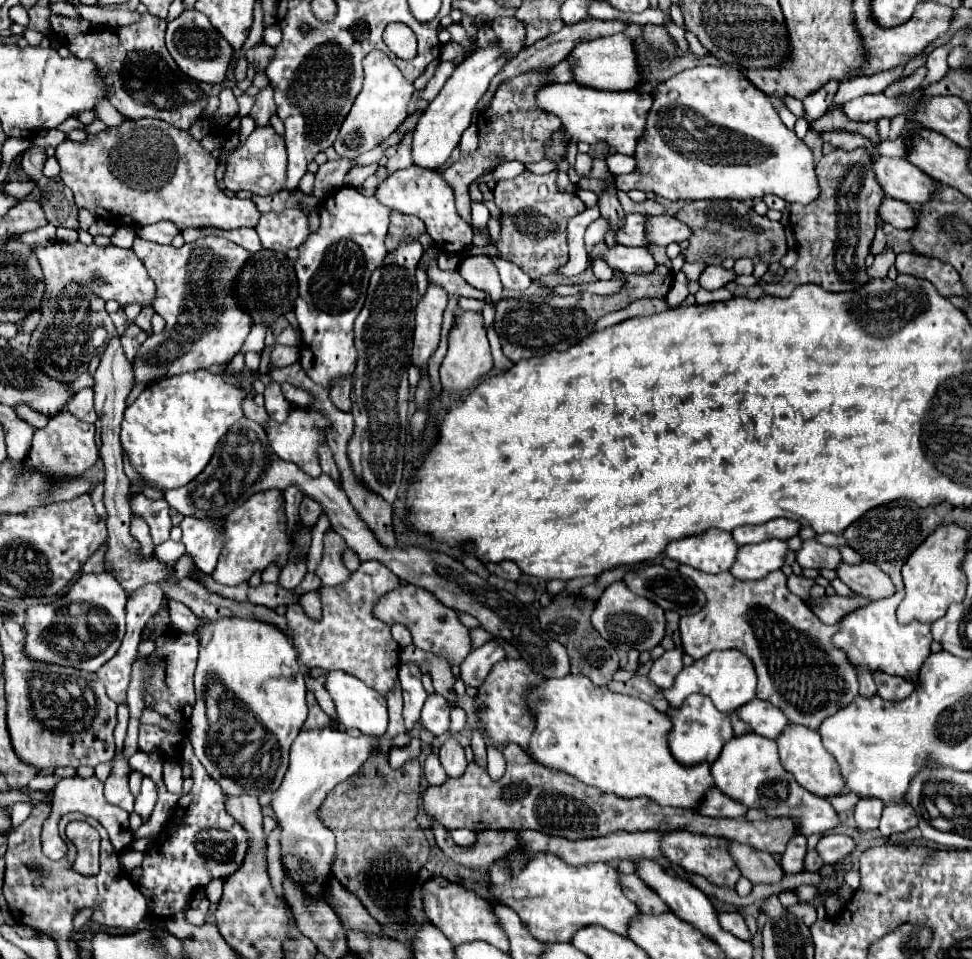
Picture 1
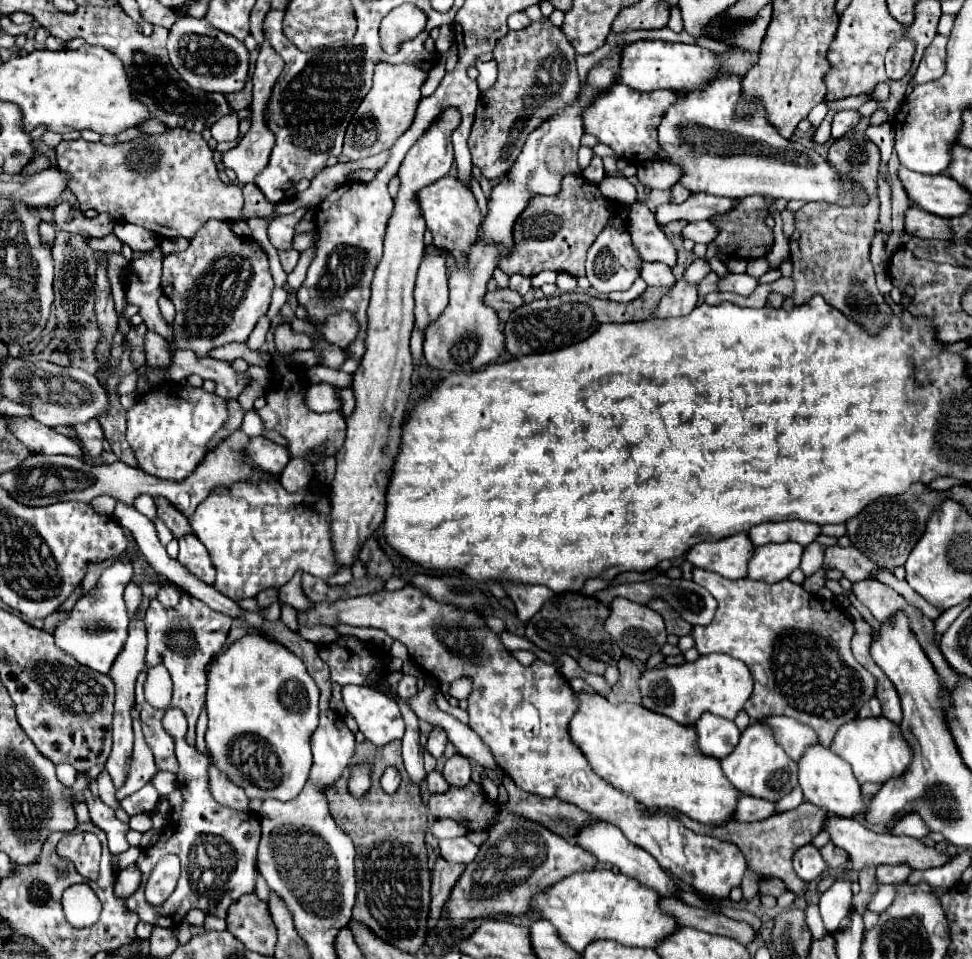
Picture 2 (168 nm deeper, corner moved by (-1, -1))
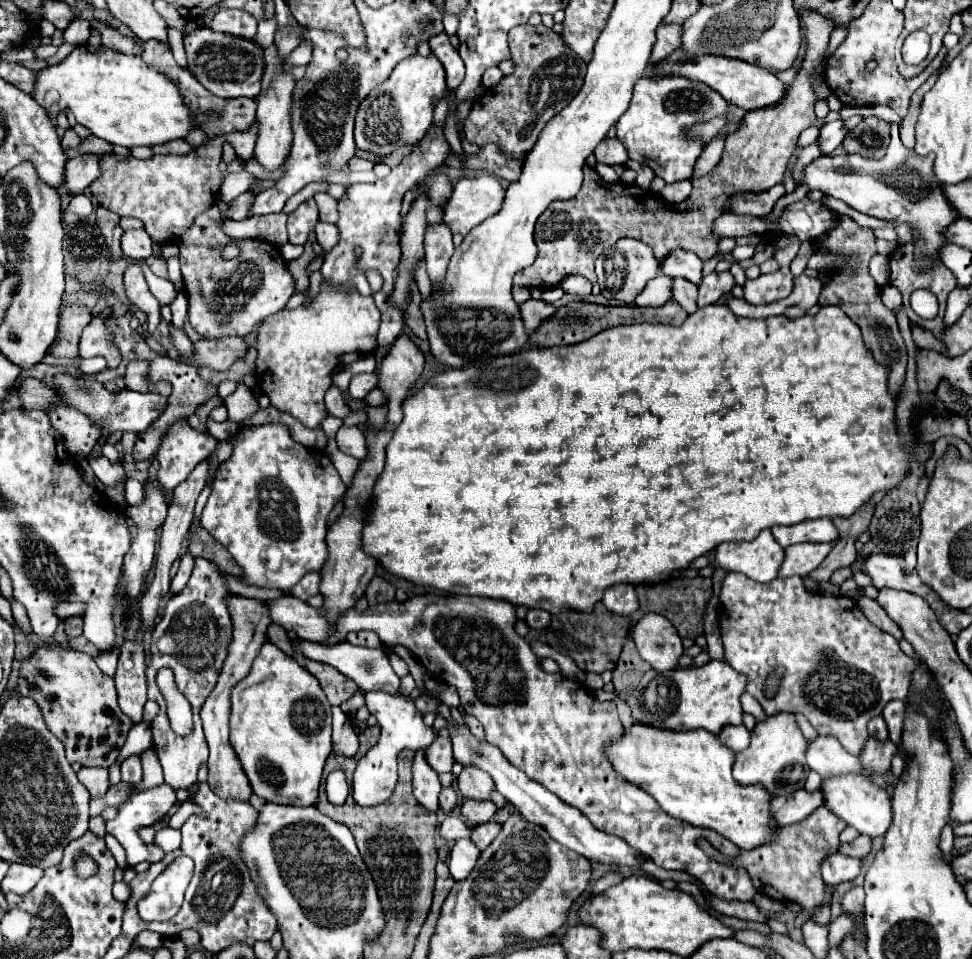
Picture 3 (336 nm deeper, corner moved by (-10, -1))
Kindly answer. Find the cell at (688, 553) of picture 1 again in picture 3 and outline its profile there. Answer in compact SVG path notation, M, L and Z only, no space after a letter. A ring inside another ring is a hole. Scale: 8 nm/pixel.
M761 531L753 541L721 543L715 549L715 563L725 571L743 573L757 583L769 583L777 577L783 561L783 547L773 539L771 531Z

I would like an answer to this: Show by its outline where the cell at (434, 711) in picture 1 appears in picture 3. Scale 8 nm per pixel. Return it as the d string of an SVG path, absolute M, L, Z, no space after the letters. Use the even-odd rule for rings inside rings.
M437 737L437 739L435 739L435 743L431 743L431 747L427 747L427 749L425 749L425 755L427 755L429 765L431 765L437 773L451 771L453 763L455 763L449 737Z

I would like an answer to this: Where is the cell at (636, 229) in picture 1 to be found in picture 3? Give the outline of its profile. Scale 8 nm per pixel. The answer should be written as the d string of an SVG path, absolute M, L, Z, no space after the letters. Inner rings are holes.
M673 251L673 255L663 259L661 263L661 271L665 275L683 277L695 285L701 281L701 267L701 259L691 251Z

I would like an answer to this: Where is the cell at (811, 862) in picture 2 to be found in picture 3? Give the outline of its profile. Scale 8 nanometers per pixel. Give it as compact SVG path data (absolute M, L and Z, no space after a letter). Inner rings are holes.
M831 853L821 863L821 877L827 885L839 885L843 881L851 881L859 875L861 861L851 859L841 853Z

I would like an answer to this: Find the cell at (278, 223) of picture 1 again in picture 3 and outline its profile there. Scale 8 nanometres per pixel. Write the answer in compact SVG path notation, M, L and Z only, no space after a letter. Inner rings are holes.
M307 199L289 215L287 221L289 241L293 245L303 245L307 241L309 231L315 227L315 223L317 223L317 205L315 199Z

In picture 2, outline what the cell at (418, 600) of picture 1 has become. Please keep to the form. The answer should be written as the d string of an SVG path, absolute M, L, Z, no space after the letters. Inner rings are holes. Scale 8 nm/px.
M414 585L400 591L374 591L362 597L338 599L332 603L314 603L308 611L298 611L298 623L306 627L340 623L352 627L374 627L386 631L392 639L406 645L412 661L442 683L460 677L472 679L472 693L468 695L470 727L492 749L496 763L514 783L540 797L556 797L572 803L598 821L616 825L630 843L648 851L658 865L692 885L696 891L726 899L732 887L738 887L746 861L738 847L730 843L698 835L682 825L678 817L652 815L632 795L614 789L598 777L582 751L572 743L568 723L574 717L578 703L568 681L544 661L530 667L520 665L502 645L500 637L492 633L482 615L474 609L460 609L452 603L438 603Z

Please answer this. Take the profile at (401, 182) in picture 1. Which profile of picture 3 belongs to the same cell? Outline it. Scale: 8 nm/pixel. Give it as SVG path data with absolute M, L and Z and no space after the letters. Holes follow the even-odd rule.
M493 175L475 179L463 177L457 181L453 195L443 209L443 221L447 227L451 227L453 233L465 237L475 225L499 211L503 195L505 191Z

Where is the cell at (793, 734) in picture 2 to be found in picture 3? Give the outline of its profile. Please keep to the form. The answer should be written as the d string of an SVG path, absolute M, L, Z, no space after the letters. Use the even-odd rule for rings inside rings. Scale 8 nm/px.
M817 735L807 743L807 763L821 777L861 773L861 763L857 757L847 753L833 735Z

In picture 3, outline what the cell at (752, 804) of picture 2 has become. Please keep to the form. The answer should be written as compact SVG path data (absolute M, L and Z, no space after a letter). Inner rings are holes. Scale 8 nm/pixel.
M805 789L795 791L793 795L785 797L773 797L769 807L771 807L771 817L779 827L799 823L807 815L811 815L819 805L823 805L823 795L821 791L807 793Z

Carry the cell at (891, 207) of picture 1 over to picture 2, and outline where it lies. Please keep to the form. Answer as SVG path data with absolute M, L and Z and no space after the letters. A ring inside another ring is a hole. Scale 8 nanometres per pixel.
M912 205L906 213L906 231L914 237L920 239L942 239L942 241L950 241L952 239L952 229L950 223L944 217L932 215L916 205Z

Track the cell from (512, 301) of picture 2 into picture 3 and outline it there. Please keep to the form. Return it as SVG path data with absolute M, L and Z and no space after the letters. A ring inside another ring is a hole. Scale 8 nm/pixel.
M527 299L525 303L519 305L519 311L521 311L521 319L523 319L527 333L533 333L541 325L543 319L555 313L555 307L541 299Z

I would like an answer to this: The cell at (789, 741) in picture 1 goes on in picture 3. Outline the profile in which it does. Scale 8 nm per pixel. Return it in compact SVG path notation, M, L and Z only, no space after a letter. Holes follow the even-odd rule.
M851 773L851 775L837 775L837 777L827 777L821 783L821 791L825 795L825 807L833 811L837 817L841 817L847 825L855 827L859 833L877 837L885 835L889 825L891 825L891 799L885 789L877 787L871 783L867 777Z

